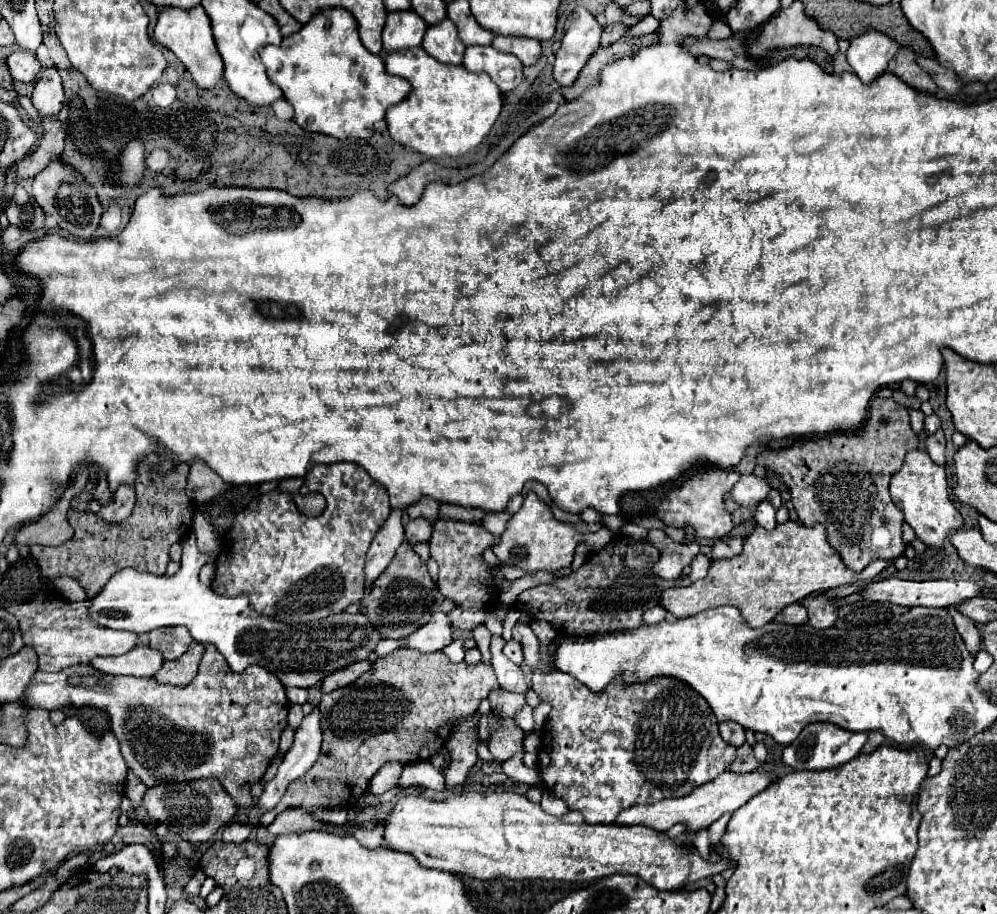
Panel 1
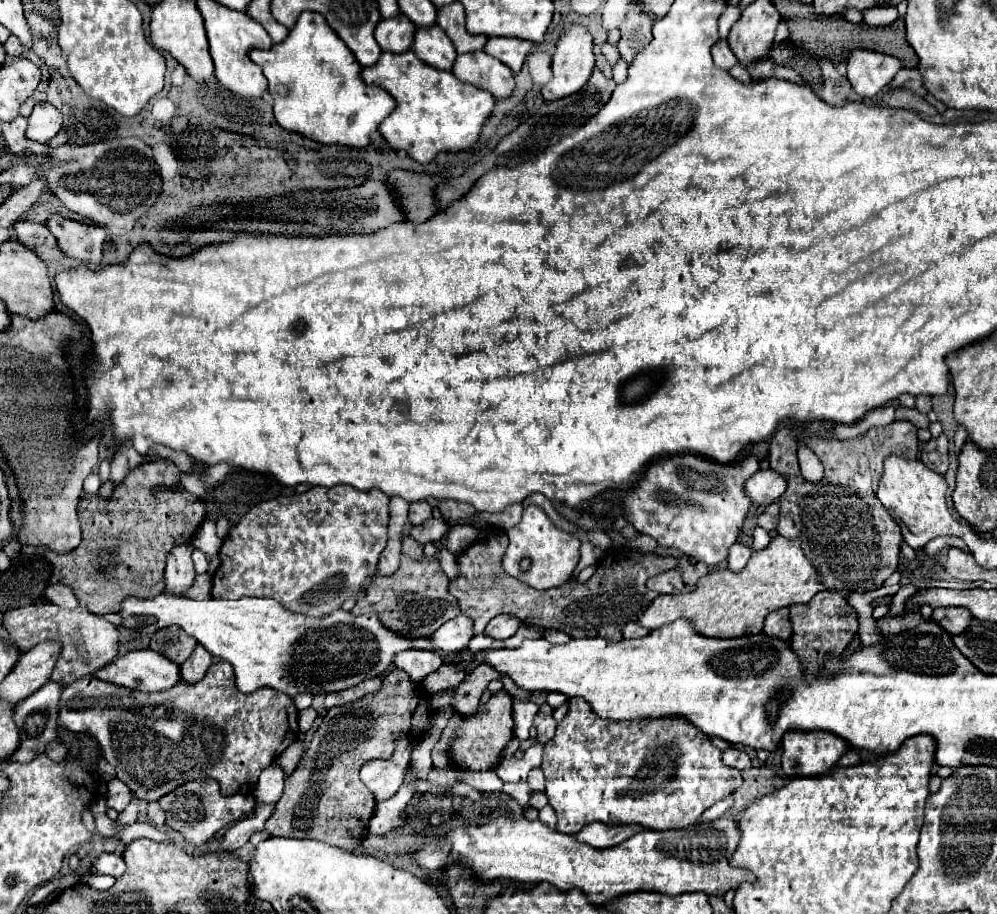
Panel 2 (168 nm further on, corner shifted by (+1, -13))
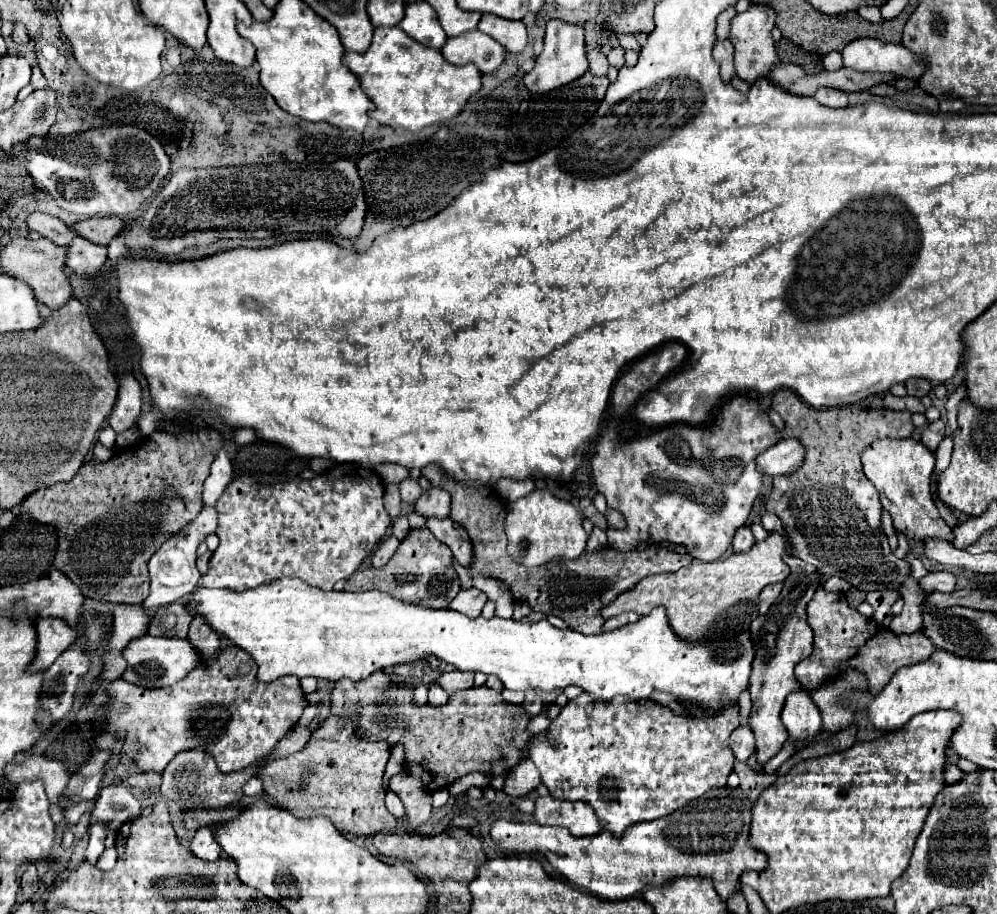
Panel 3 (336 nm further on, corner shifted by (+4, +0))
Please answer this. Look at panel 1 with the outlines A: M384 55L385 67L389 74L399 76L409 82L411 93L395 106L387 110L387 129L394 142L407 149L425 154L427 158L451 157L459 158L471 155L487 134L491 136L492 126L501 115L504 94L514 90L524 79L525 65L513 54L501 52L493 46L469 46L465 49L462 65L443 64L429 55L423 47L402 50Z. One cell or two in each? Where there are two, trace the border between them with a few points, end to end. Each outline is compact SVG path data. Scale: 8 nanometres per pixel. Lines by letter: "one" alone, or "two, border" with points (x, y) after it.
A: two, border (461, 65), (470, 71), (486, 73), (503, 95)

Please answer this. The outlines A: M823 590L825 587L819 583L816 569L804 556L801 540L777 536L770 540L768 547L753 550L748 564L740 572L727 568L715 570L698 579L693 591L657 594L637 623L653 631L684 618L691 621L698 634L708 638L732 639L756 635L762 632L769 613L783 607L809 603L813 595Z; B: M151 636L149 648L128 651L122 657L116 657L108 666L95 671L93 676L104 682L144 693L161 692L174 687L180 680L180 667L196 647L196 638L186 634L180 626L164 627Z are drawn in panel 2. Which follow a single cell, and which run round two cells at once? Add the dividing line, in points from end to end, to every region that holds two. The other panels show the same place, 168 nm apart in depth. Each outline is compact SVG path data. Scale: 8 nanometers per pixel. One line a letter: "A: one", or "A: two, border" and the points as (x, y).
A: one
B: two, border (148, 648), (160, 652), (181, 665)

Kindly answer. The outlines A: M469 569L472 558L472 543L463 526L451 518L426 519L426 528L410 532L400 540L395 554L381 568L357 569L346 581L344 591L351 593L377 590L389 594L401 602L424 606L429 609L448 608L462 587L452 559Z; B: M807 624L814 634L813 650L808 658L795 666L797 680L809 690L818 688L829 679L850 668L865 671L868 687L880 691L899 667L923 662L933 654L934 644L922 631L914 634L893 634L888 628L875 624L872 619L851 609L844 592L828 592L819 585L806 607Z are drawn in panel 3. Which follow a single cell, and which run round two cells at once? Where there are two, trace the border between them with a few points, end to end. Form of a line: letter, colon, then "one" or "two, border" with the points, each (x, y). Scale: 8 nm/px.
A: two, border (426, 528), (450, 549), (454, 557)
B: one

